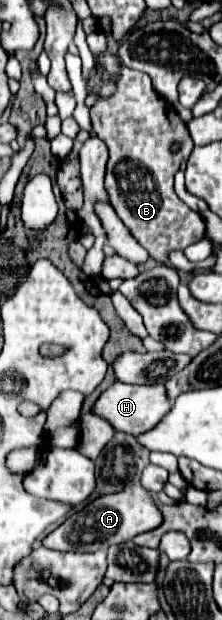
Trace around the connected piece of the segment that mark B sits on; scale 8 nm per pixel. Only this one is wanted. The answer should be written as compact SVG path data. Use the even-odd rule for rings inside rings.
M104 53L104 79L118 73L118 89L110 99L100 99L92 109L94 133L108 147L108 171L106 171L106 191L110 193L110 203L128 227L130 235L150 253L158 263L168 261L168 253L174 249L186 249L188 245L200 241L206 235L204 219L192 211L174 193L174 175L180 163L186 161L194 149L188 125L178 117L172 103L154 91L148 75L142 71L128 71L110 53ZM178 141L182 147L178 153L170 151L170 145Z

